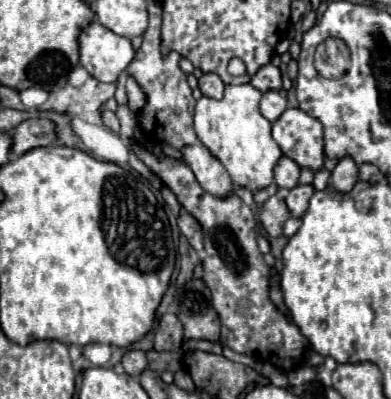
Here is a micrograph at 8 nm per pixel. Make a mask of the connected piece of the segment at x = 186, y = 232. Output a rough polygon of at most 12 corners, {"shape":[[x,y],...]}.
{"shape":[[182,209],[178,227],[188,243],[200,253],[202,229],[190,213]]}

